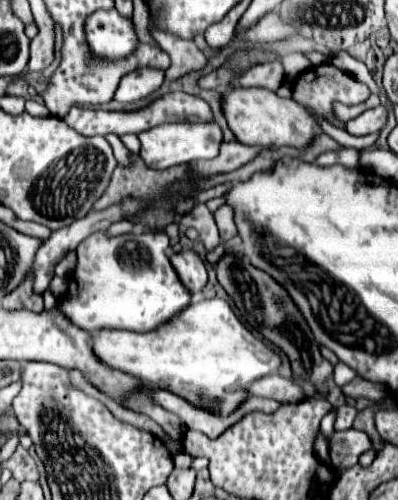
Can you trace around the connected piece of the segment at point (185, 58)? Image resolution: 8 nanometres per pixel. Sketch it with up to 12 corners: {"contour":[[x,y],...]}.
{"contour":[[150,33],[172,59],[164,71],[176,81],[206,67],[204,53],[194,43]]}

